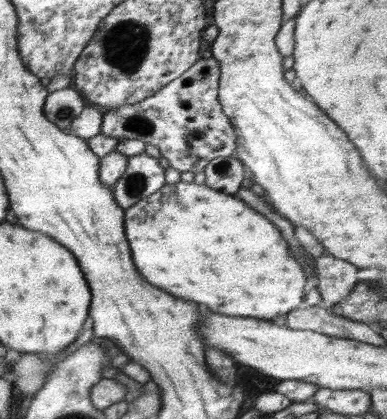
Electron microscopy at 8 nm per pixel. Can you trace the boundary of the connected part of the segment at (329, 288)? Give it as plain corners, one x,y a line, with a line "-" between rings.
325,253
319,256
316,258
316,265
316,275
319,278
318,292
321,294
322,304
327,308
343,300
359,282
359,268
334,255

